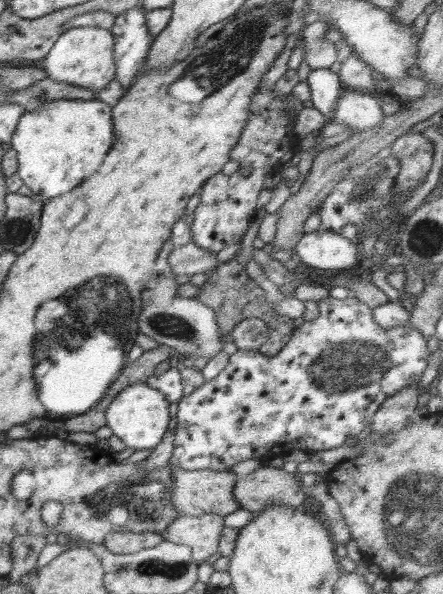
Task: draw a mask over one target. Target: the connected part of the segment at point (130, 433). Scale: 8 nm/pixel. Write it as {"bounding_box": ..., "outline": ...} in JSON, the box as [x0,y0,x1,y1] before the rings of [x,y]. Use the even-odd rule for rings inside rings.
{"bounding_box":[105,382,170,449],"outline":[[[146,382],[127,385],[109,403],[105,411],[106,423],[113,434],[119,437],[127,447],[139,449],[152,449],[158,445],[170,425],[169,401],[163,393],[150,387]]]}

